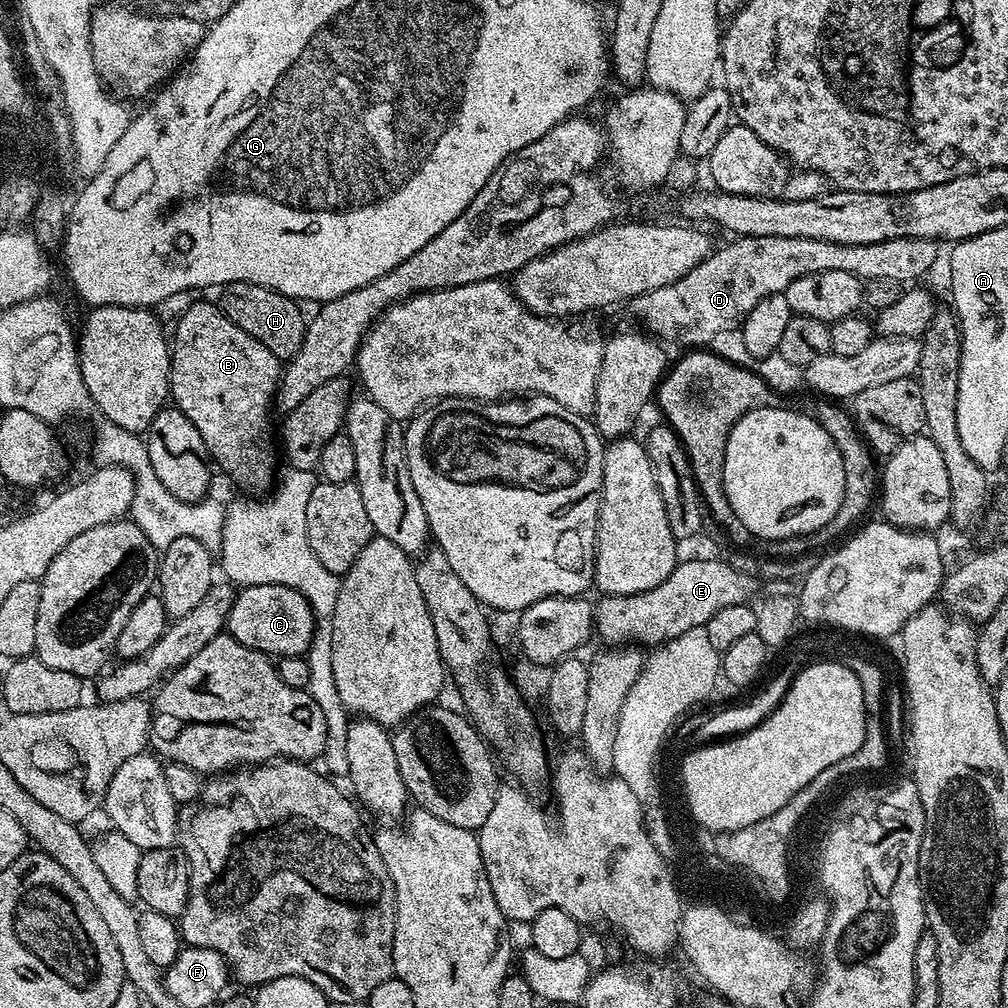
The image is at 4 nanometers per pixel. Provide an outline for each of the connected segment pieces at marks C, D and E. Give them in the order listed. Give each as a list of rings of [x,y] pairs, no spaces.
[[[250,584],[237,591],[230,606],[227,635],[233,636],[242,646],[265,652],[267,656],[304,656],[312,645],[318,621],[307,598],[285,584]]]
[[[742,236],[731,241],[725,248],[709,251],[708,257],[694,270],[682,274],[678,282],[650,290],[631,301],[632,312],[645,324],[653,337],[672,344],[684,346],[708,346],[715,336],[723,334],[727,328],[739,329],[744,319],[767,296],[781,295],[798,278],[806,274],[818,274],[826,270],[846,270],[850,274],[868,280],[912,280],[924,276],[936,264],[937,241],[923,240],[914,236],[894,238],[873,244],[835,244],[818,238],[766,238],[765,236]]]
[[[724,558],[714,561],[681,560],[666,578],[654,590],[646,590],[642,594],[630,594],[629,596],[604,596],[601,604],[594,612],[594,628],[602,639],[608,640],[612,646],[659,646],[667,640],[678,638],[678,634],[686,634],[686,630],[702,628],[707,624],[718,610],[723,610],[726,606],[734,606],[751,601],[752,595],[756,592],[755,575],[749,575],[747,571],[735,568],[732,564],[727,564]]]

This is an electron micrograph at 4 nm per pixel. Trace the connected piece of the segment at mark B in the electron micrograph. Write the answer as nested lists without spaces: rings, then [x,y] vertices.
[[[200,300],[197,304],[192,304],[180,317],[176,320],[176,333],[170,336],[170,351],[172,353],[172,373],[168,379],[170,389],[170,400],[175,407],[182,410],[182,414],[186,414],[186,418],[190,418],[190,422],[194,422],[194,427],[198,429],[198,434],[202,434],[202,442],[208,448],[209,457],[213,461],[220,463],[220,468],[237,484],[240,488],[245,488],[245,493],[260,494],[263,488],[268,488],[272,484],[272,468],[268,464],[248,464],[251,460],[256,460],[260,456],[260,451],[264,448],[264,443],[268,440],[268,411],[271,413],[274,408],[276,399],[276,388],[280,385],[280,374],[282,371],[282,362],[274,354],[270,354],[270,350],[266,350],[266,346],[262,346],[262,342],[258,342],[258,338],[250,338],[250,334],[246,334],[246,330],[242,330],[238,326],[234,326],[234,322],[230,322],[230,318],[226,318],[226,314],[222,314],[219,303],[212,302],[207,304],[206,301]]]

